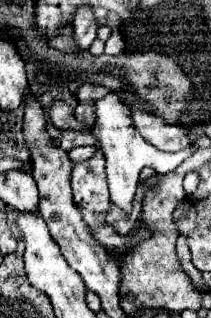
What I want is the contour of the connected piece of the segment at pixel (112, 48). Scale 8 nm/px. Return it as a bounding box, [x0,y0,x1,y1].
[104,33,124,55]

